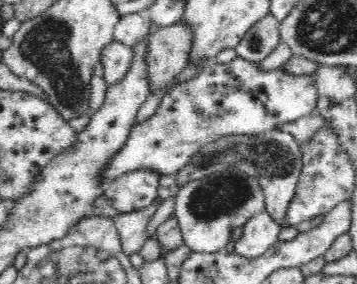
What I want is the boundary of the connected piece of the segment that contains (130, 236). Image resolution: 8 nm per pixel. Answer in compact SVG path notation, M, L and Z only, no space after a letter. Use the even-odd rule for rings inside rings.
M157 197L149 207L134 212L120 213L114 218L115 227L120 235L122 250L128 256L139 252L145 241L151 236L147 233L146 225L161 202L162 199Z

